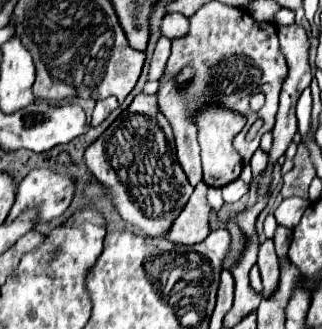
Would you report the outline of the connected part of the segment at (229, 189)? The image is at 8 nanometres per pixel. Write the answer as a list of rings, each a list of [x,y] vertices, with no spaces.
[[[237,179],[237,181],[231,181],[229,185],[223,187],[223,199],[225,199],[225,203],[235,203],[235,201],[239,201],[247,191],[249,191],[249,185],[247,185],[243,179]]]

